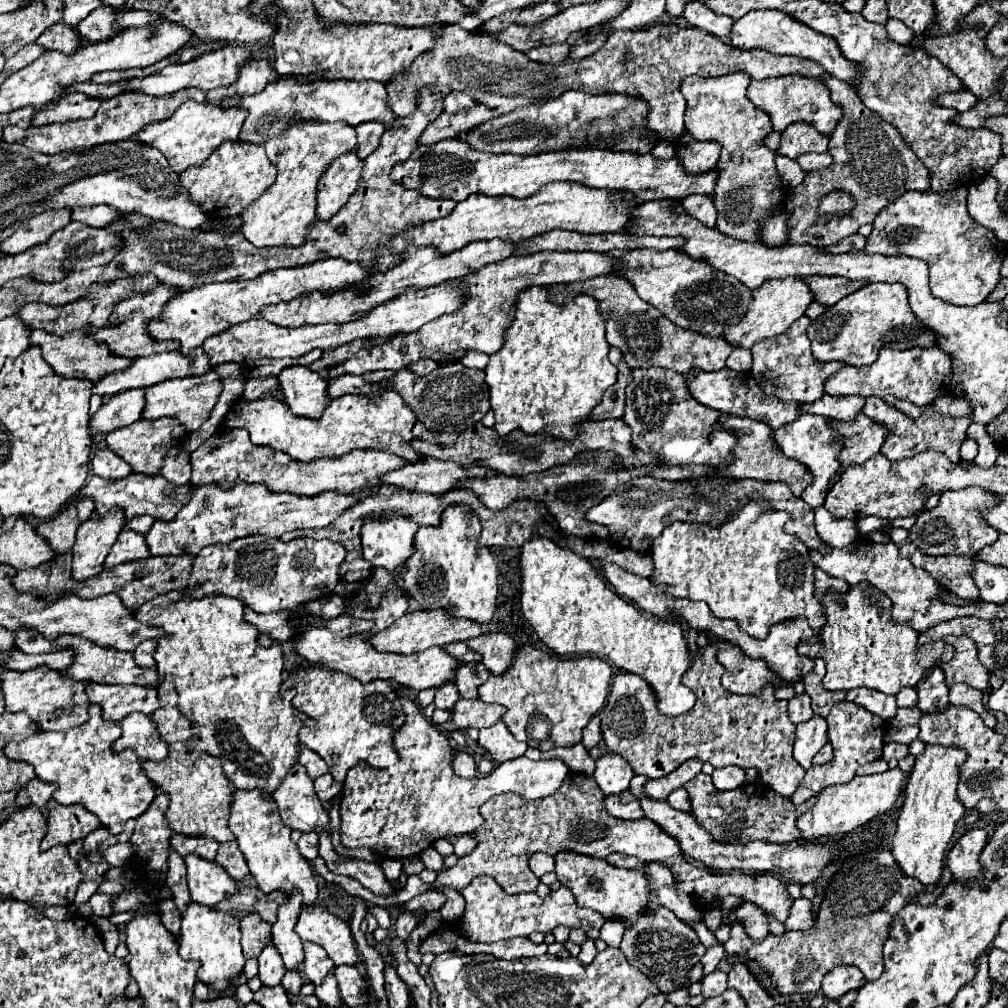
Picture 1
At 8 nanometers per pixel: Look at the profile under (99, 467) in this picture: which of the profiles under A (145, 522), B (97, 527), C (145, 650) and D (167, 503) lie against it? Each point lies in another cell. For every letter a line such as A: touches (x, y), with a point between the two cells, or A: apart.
A: apart
B: apart
C: apart
D: touches (112, 479)

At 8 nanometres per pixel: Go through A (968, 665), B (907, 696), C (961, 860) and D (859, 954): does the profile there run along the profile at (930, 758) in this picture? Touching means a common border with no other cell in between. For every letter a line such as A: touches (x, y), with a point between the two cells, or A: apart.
A: apart
B: apart
C: touches (945, 856)
D: touches (906, 873)

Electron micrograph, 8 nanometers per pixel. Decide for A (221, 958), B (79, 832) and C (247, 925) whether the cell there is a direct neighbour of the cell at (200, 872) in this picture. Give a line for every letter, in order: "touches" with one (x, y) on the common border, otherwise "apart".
A: touches (202, 903)
B: apart
C: apart

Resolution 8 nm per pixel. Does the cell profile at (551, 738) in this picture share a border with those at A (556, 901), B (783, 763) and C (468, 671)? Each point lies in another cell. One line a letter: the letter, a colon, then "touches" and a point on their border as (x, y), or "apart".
A: apart
B: touches (607, 694)
C: touches (480, 685)

